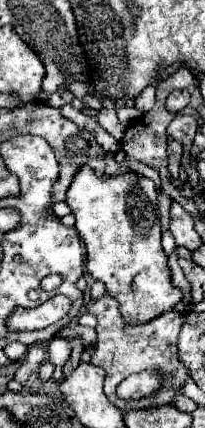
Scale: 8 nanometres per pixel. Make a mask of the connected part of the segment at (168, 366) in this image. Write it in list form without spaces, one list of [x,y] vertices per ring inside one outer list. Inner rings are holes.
[[[104,293],[100,299],[90,299],[86,303],[86,311],[98,317],[98,343],[96,343],[96,351],[92,355],[92,363],[102,367],[108,375],[104,381],[104,393],[108,395],[108,399],[118,407],[118,409],[146,409],[146,407],[156,407],[156,405],[166,405],[174,401],[174,395],[180,387],[180,383],[188,377],[188,369],[180,363],[178,359],[178,333],[180,327],[184,323],[182,313],[178,311],[168,311],[162,313],[158,317],[154,317],[154,321],[148,321],[144,325],[130,325],[124,321],[124,317],[120,317],[120,305],[118,301],[114,301],[114,297],[110,297],[108,293]],[[148,369],[156,369],[162,377],[162,389],[150,397],[142,397],[138,401],[122,401],[116,395],[116,387],[132,373],[142,373]]]

